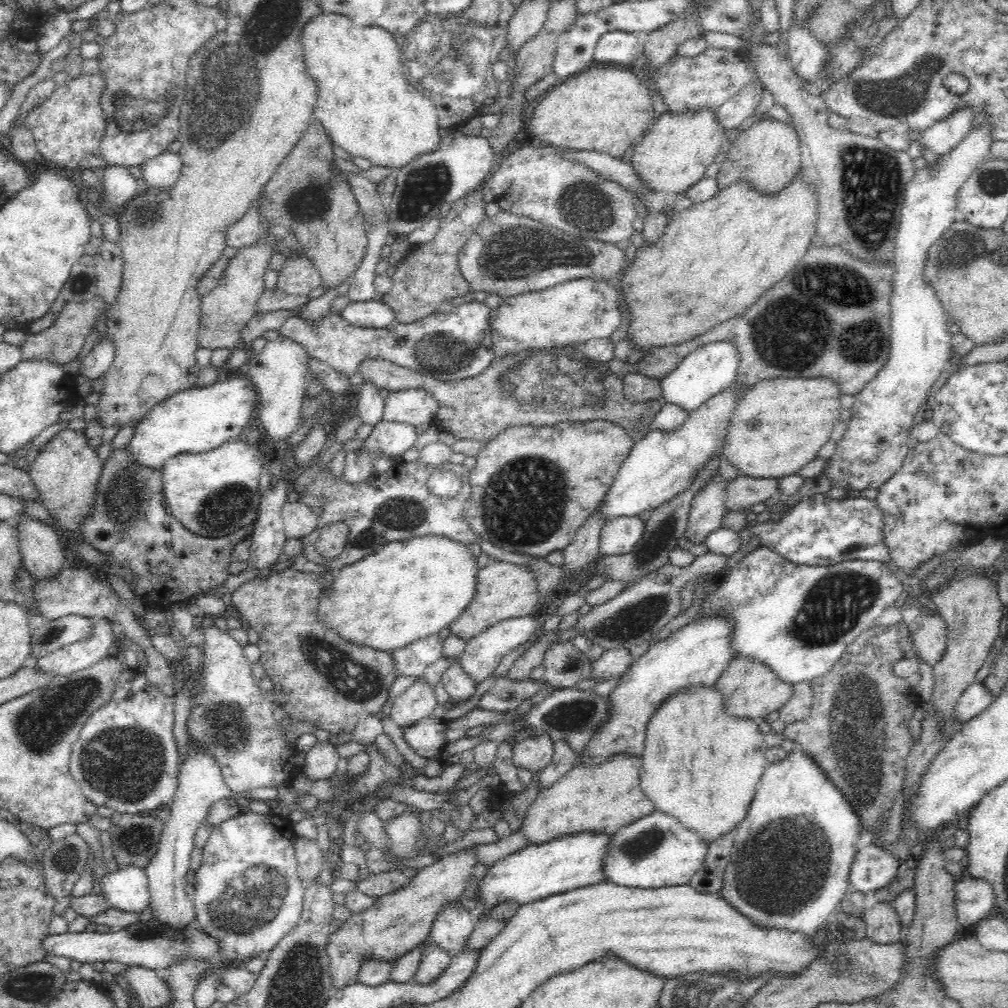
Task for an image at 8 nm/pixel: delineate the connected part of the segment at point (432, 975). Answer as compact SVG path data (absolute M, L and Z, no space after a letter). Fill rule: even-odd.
M428 939L424 942L424 954L422 960L413 977L414 981L420 985L435 982L448 968L452 956L442 950L437 944Z

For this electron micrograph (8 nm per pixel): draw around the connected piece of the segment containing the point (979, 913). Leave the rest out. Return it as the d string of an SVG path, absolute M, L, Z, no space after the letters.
M965 876L958 879L954 890L957 922L962 926L977 924L994 914L996 897L986 880Z

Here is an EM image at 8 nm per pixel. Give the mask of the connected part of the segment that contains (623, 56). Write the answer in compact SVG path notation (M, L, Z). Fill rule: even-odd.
M622 30L606 32L595 46L594 65L622 64L620 67L632 68L643 48L644 39L639 34Z

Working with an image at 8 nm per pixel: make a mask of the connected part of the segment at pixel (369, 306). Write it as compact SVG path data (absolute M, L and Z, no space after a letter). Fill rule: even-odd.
M384 301L350 302L340 316L347 323L364 328L384 328L394 322L394 311Z

